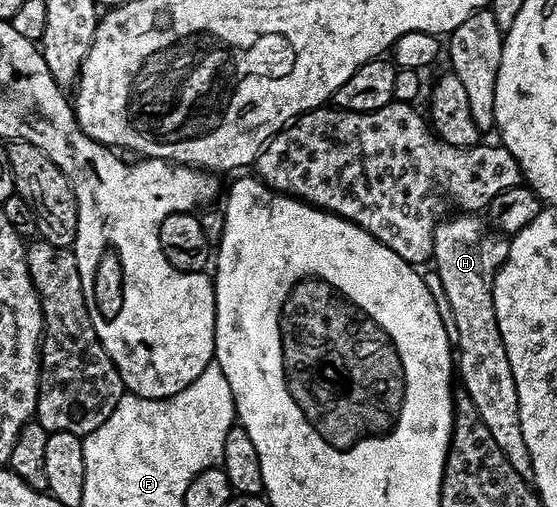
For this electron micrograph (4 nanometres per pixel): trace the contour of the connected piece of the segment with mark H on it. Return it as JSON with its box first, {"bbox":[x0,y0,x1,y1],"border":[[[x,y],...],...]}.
{"bbox":[431,212,531,479],"border":[[[459,212],[454,216],[456,218],[444,217],[436,226],[431,258],[433,269],[437,276],[441,276],[445,306],[451,309],[450,321],[457,335],[457,378],[463,381],[462,389],[472,398],[481,420],[506,459],[523,478],[530,479],[531,457],[529,448],[525,448],[525,436],[521,436],[517,388],[513,384],[509,356],[505,356],[505,344],[497,328],[491,295],[495,274],[507,258],[508,239],[495,232],[487,234],[488,223],[484,219],[483,223],[479,219],[482,217],[474,213]]]}

